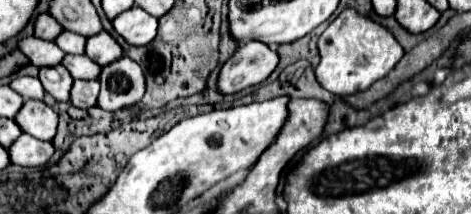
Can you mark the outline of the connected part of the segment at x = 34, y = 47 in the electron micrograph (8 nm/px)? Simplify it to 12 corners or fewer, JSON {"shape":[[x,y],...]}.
{"shape":[[21,39],[17,49],[35,67],[61,63],[61,49],[53,41]]}

